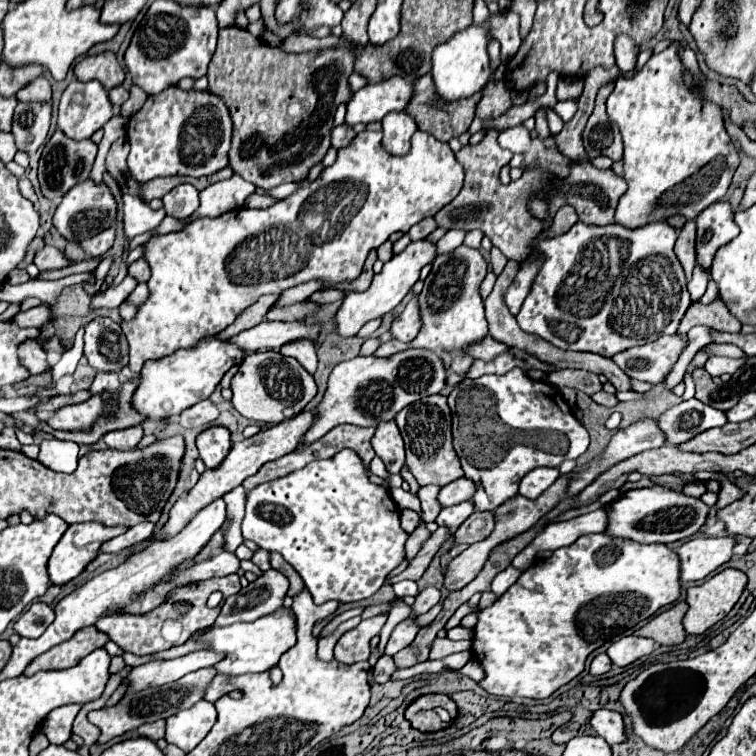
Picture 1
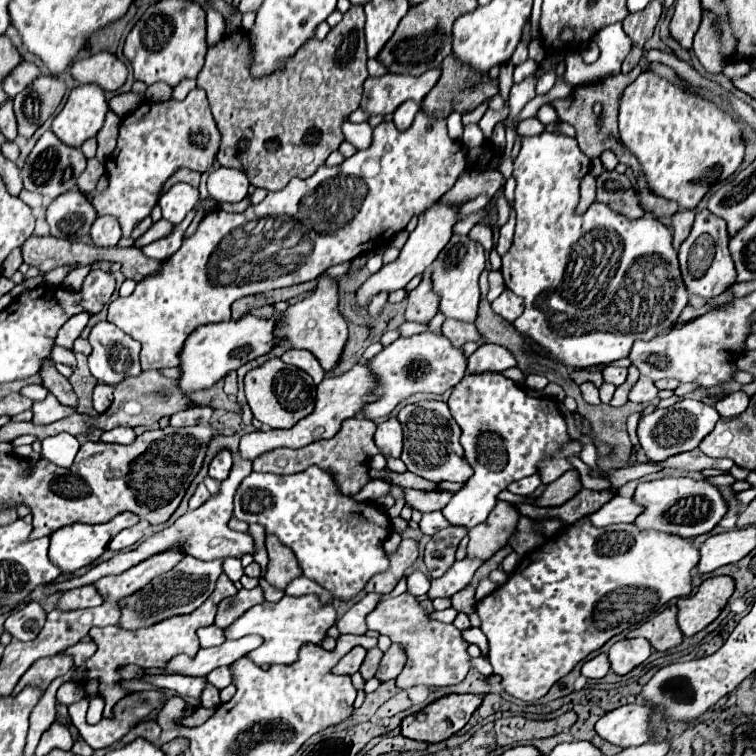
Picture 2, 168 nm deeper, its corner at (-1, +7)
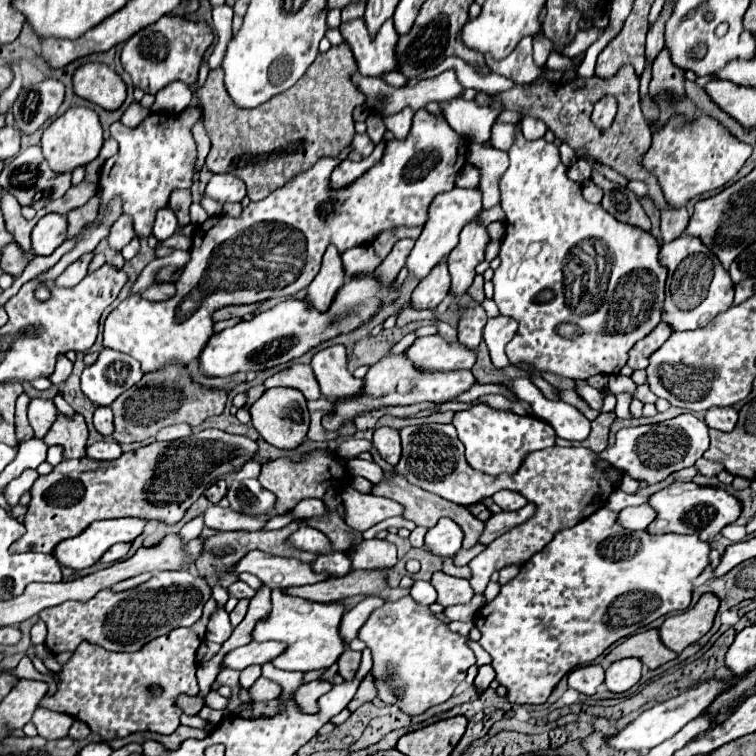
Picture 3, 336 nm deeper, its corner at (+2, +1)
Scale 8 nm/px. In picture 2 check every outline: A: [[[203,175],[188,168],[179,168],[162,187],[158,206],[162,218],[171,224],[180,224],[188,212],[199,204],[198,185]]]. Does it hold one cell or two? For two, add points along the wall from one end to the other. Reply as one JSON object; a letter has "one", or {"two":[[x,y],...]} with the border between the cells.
{"A":{"two":[[196,188],[179,181],[161,193]]}}

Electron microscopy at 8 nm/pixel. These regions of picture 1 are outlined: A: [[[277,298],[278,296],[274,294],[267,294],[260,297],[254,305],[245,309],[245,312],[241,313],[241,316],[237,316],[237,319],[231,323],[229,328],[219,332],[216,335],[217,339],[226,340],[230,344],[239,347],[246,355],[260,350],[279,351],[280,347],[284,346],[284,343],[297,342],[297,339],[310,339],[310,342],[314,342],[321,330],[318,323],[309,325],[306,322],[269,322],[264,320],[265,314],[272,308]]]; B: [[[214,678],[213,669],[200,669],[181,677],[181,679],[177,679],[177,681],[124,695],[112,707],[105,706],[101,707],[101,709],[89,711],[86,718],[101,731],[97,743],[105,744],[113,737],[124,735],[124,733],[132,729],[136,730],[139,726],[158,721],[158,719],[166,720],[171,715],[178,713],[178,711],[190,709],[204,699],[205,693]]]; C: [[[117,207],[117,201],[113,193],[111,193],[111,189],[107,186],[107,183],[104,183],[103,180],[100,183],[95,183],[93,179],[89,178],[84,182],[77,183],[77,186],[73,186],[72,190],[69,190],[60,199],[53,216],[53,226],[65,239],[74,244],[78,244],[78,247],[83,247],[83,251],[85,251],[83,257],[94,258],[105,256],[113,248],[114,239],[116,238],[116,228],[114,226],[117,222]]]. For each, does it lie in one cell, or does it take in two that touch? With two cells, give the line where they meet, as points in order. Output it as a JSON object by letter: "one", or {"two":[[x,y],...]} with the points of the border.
{"A":{"two":[[263,319],[253,326],[244,328],[227,340]]},"B":"one","C":{"two":[[113,226],[85,238],[78,244]]}}

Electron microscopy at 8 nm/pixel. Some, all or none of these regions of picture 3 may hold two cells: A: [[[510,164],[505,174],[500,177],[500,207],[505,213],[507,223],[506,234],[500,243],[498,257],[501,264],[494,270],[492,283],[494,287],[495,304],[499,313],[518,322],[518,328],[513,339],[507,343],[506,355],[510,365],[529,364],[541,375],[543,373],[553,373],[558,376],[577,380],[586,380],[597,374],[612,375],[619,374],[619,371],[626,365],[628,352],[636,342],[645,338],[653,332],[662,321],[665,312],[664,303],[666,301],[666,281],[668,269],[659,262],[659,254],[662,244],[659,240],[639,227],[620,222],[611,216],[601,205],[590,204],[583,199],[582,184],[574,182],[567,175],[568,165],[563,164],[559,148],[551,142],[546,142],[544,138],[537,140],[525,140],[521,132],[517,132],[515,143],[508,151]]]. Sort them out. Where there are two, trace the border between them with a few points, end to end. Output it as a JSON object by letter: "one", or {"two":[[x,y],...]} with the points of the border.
{"A":"one"}

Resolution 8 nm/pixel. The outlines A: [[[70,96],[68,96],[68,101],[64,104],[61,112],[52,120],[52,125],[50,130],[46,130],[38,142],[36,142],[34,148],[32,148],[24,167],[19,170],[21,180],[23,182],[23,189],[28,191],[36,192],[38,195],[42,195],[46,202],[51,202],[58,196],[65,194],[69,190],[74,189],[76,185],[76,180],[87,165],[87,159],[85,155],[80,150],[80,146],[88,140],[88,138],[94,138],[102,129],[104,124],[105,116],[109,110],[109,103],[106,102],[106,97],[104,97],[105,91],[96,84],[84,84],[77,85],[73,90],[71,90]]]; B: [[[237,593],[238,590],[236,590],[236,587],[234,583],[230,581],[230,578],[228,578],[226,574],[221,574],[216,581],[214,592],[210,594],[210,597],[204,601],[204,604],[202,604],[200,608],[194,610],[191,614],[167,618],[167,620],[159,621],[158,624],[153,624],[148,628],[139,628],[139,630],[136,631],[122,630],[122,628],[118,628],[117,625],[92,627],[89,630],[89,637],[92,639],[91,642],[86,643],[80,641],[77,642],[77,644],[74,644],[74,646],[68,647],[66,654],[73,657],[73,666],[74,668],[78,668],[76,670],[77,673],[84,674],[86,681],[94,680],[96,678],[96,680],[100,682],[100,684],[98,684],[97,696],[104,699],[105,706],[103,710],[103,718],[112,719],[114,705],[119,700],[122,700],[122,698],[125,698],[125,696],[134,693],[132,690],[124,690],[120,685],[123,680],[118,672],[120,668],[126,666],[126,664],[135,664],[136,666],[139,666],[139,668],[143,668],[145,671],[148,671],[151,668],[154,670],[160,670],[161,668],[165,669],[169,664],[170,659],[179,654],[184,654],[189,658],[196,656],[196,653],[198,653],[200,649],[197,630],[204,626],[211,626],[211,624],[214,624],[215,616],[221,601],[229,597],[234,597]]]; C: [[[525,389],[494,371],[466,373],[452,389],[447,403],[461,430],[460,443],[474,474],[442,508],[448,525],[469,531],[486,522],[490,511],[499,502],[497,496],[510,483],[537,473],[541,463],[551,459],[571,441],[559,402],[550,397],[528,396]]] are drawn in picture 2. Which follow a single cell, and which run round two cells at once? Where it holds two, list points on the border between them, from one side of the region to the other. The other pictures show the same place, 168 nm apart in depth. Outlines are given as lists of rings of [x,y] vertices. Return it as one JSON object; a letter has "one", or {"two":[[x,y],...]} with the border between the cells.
{"A":{"two":[[51,129],[62,142],[79,149]]},"B":{"two":[[91,640],[96,646],[95,650],[77,667]]},"C":"one"}

